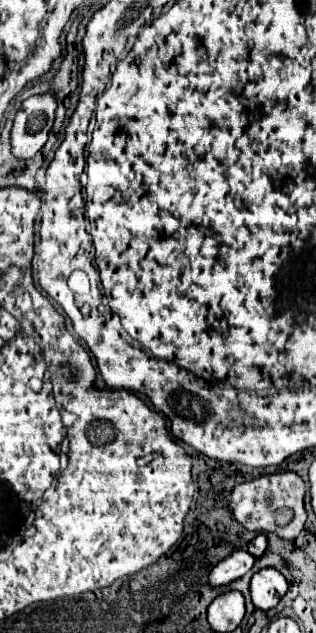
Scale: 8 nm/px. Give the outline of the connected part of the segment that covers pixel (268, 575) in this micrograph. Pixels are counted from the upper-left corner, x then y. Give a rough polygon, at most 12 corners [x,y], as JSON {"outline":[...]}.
{"outline":[[261,569],[251,579],[251,601],[273,609],[287,593],[277,569]]}

